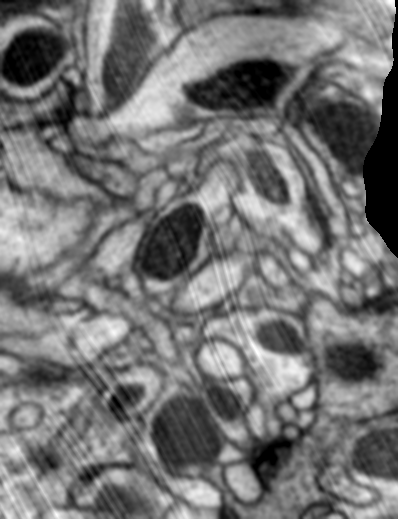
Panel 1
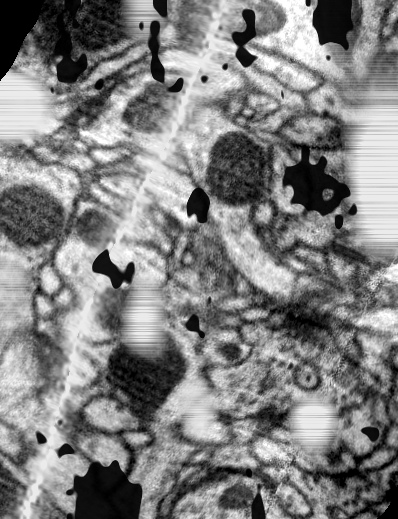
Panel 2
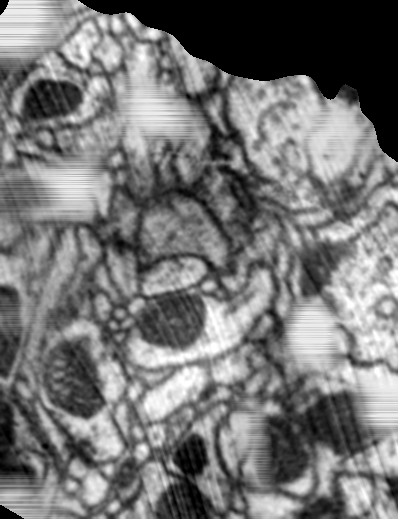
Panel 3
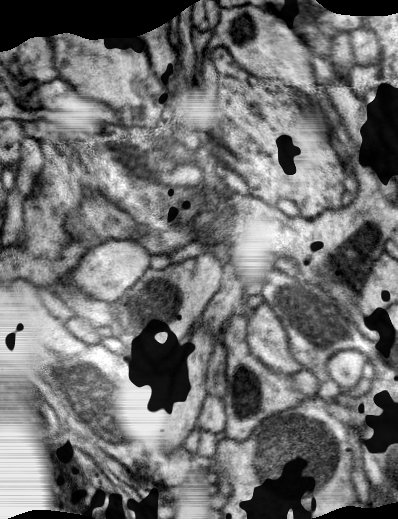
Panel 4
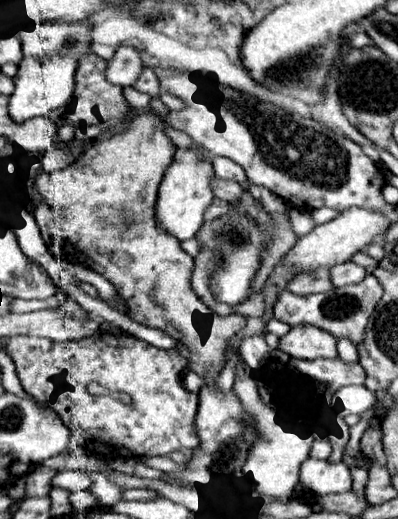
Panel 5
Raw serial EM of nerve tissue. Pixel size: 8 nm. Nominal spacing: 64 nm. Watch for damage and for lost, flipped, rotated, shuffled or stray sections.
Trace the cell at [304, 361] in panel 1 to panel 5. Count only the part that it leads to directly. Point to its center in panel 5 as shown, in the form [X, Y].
[344, 311]

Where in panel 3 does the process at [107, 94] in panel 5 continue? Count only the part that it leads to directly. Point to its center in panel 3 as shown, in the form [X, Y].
[83, 149]

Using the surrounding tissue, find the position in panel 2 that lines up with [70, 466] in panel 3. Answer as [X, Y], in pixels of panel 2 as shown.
[70, 98]

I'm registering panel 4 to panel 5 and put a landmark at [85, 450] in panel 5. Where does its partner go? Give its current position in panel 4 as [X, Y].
[315, 96]

